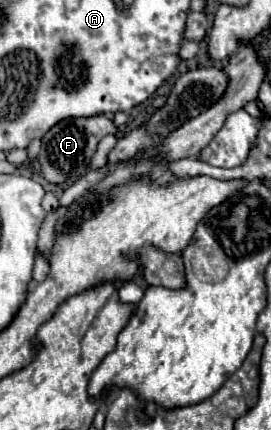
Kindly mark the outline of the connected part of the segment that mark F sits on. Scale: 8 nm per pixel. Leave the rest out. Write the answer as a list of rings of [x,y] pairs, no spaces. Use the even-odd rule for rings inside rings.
[[[98,115],[98,117],[80,117],[80,119],[64,119],[56,123],[44,137],[42,137],[42,147],[38,155],[38,163],[42,167],[42,175],[50,183],[64,183],[72,181],[86,175],[88,165],[92,155],[96,153],[96,147],[100,139],[108,133],[116,133],[118,127],[112,123],[112,117],[108,115]]]

